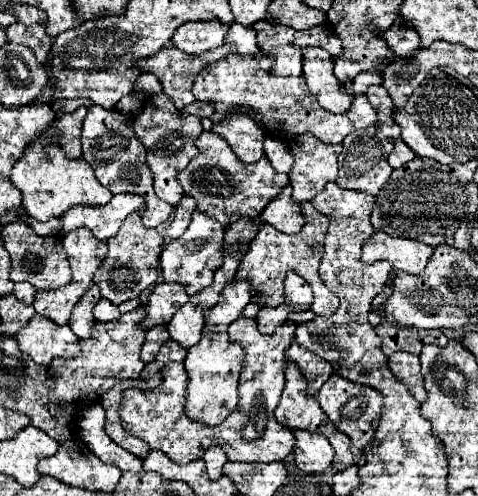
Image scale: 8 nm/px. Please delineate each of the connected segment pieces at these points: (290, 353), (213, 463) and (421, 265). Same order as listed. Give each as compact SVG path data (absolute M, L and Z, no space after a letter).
M293 343L285 351L285 359L295 361L301 367L305 379L309 381L309 389L307 389L309 395L315 395L321 389L321 385L329 379L329 375L333 373L333 365L329 361L321 359L319 355L311 353L309 349L305 349L305 347L297 345L297 343Z
M211 445L205 455L203 455L203 461L207 465L207 473L211 479L219 479L221 477L221 471L223 471L223 465L227 463L227 453L223 451L223 447L219 445Z
M381 231L381 233L373 233L363 243L361 261L367 265L373 265L377 261L389 261L393 269L417 275L425 269L425 263L431 257L431 253L433 253L433 247L421 241L391 237Z

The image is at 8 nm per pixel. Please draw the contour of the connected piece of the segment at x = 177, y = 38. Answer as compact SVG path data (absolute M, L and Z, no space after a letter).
M219 19L209 21L187 21L173 33L173 45L189 55L205 53L211 49L217 49L225 43L229 25L221 23Z

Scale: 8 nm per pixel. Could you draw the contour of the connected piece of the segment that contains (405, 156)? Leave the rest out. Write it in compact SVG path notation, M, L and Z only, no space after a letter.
M399 139L399 141L395 143L393 153L389 155L389 165L391 165L393 169L397 169L397 167L401 167L401 165L413 161L413 159L415 159L415 153L405 145L403 139Z

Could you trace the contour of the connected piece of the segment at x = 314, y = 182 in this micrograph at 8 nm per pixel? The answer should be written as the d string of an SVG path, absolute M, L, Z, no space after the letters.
M309 131L289 139L289 151L295 159L289 171L293 201L311 201L329 181L337 179L337 153L341 145L325 145Z

